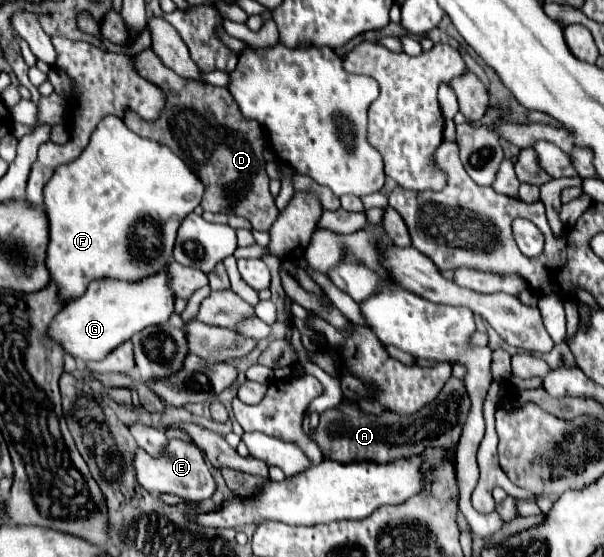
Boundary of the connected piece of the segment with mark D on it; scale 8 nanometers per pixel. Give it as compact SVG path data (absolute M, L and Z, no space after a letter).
M152 48L140 52L136 56L136 68L138 72L154 82L156 86L160 86L166 94L166 108L164 112L160 114L160 118L152 124L152 122L144 122L144 120L126 120L124 116L124 122L126 126L136 132L138 136L144 136L144 138L150 138L150 140L156 140L158 144L162 146L168 146L176 156L184 158L186 166L198 176L198 180L202 180L206 192L202 196L202 210L208 210L208 212L224 212L224 214L234 214L234 216L242 216L246 220L250 220L252 228L256 230L268 230L274 220L278 218L278 210L274 206L274 198L272 194L268 192L268 174L266 174L266 168L264 168L264 144L262 144L262 128L258 126L258 122L254 120L246 120L232 94L228 92L228 88L222 88L222 86L212 86L212 84L206 84L206 82L198 82L198 80L182 80L182 76L178 76L176 72L170 72L170 68L166 68L162 64L162 60L158 60L158 56L154 54Z

